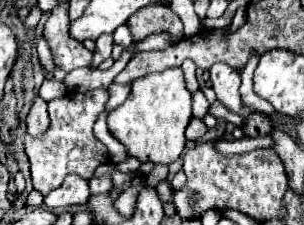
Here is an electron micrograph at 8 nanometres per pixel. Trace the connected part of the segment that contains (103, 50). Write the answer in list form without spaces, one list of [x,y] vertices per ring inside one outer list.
[[[102,34],[96,40],[96,50],[90,68],[98,68],[106,58],[110,58],[110,52],[112,52],[112,34]]]

